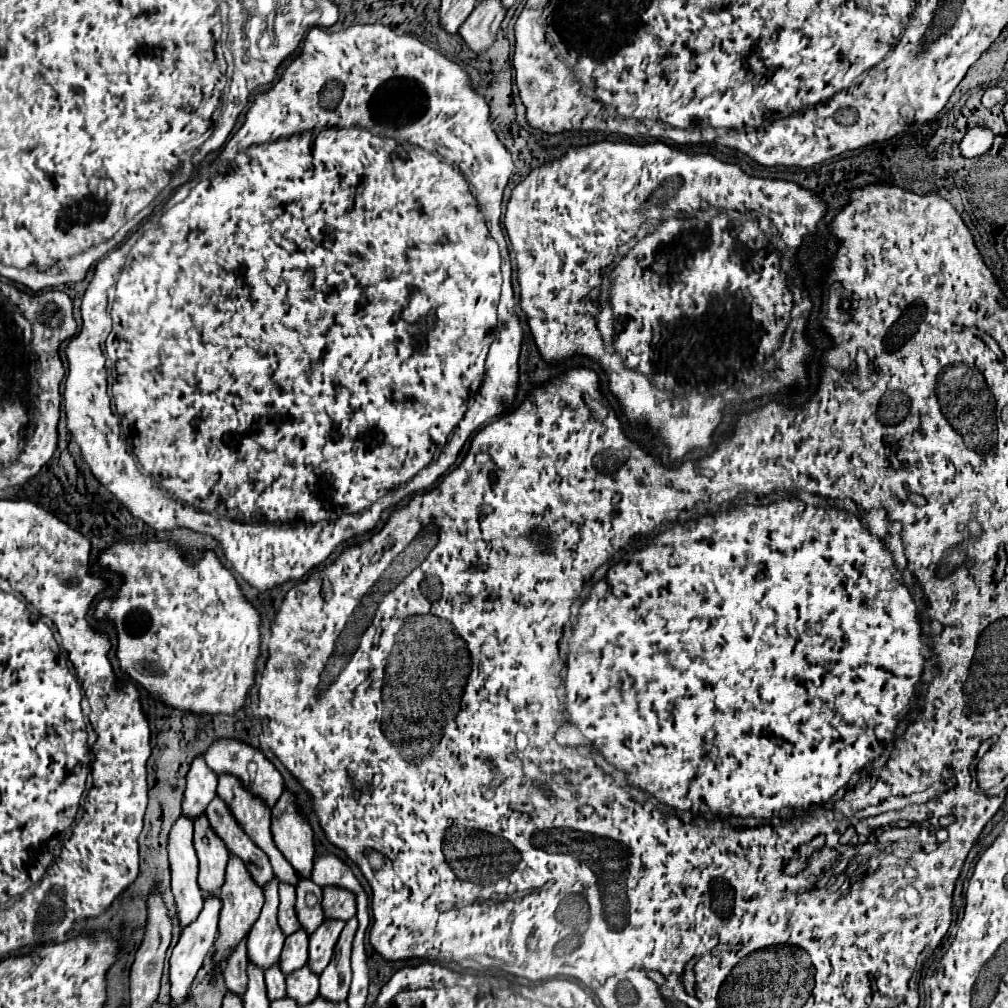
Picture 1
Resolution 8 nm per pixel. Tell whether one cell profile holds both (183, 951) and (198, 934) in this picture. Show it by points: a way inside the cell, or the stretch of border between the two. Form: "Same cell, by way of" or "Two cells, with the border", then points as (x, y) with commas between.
Same cell, by way of (189, 942)

